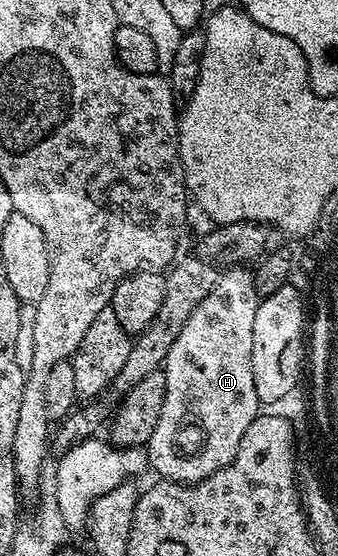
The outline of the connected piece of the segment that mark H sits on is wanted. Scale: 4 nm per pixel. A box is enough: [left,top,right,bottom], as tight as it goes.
[146,266,260,484]

